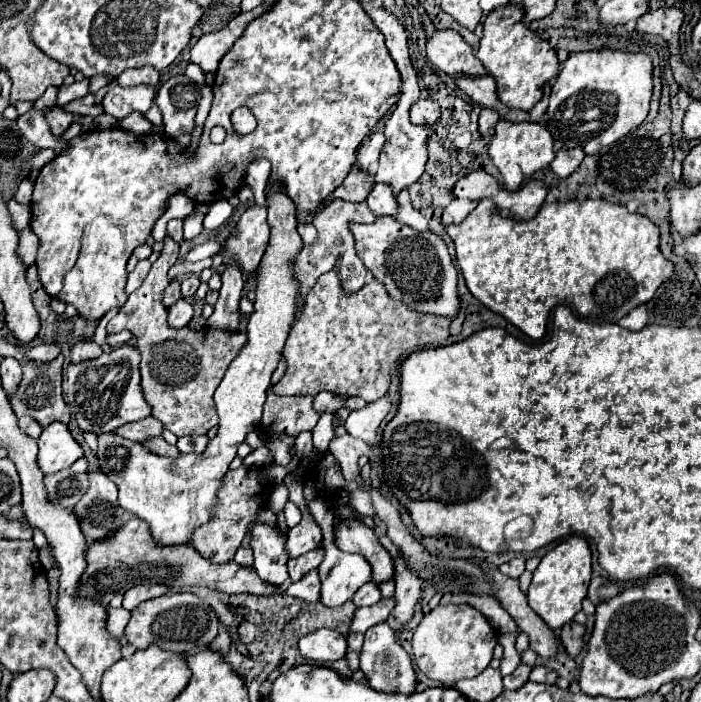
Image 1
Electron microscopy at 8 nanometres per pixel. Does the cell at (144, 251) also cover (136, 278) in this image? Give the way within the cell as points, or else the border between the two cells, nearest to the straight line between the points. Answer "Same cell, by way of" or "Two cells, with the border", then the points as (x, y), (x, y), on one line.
Two cells, with the border (128, 272), (133, 271), (133, 269), (137, 266), (137, 263), (139, 261), (149, 258)

